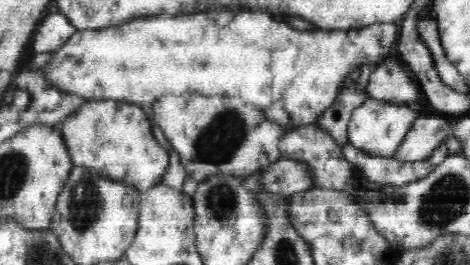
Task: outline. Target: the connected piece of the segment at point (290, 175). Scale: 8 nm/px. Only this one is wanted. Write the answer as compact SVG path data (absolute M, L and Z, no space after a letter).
M282 156L260 173L265 190L275 194L290 196L317 186L309 163L303 160Z

